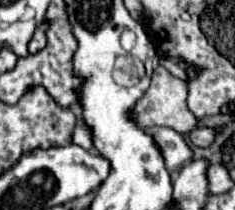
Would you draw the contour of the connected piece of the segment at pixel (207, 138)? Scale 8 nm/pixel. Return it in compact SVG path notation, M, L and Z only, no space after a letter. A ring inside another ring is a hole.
M194 129L188 135L196 147L208 147L208 145L212 145L212 141L216 137L216 129Z

